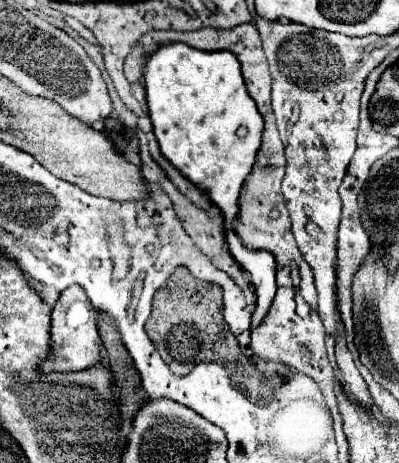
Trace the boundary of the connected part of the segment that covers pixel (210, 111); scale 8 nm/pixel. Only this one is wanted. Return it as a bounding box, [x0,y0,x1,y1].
[143,43,275,329]

